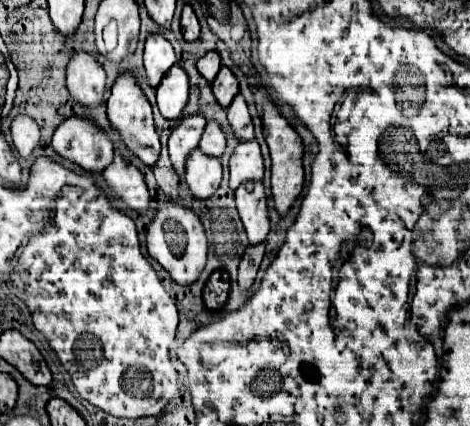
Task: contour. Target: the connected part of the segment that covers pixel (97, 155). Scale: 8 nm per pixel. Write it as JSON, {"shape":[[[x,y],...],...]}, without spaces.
{"shape":[[[66,118],[54,132],[52,148],[66,160],[82,166],[86,172],[102,172],[112,162],[112,140],[90,118]]]}

